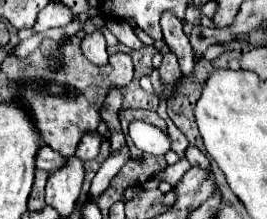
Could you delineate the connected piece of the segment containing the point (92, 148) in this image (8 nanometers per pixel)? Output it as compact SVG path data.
M87 133L87 135L83 135L83 139L79 141L77 151L75 151L75 157L79 157L81 161L95 159L97 153L99 153L99 145L101 145L101 137L99 137L97 133Z

